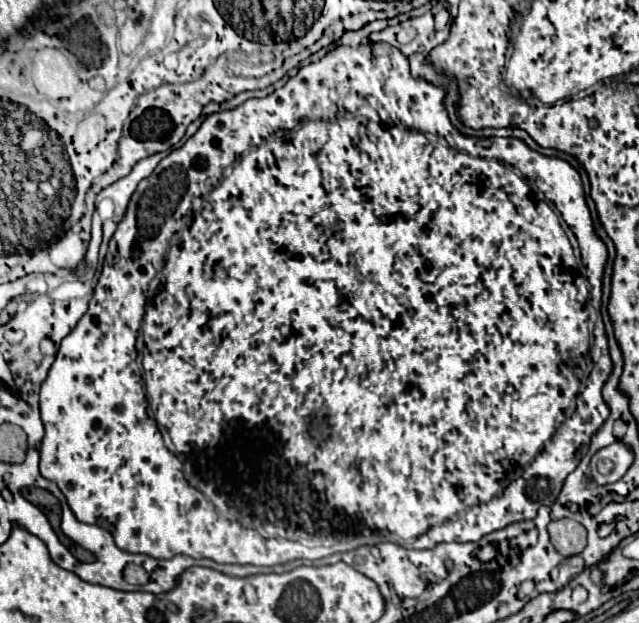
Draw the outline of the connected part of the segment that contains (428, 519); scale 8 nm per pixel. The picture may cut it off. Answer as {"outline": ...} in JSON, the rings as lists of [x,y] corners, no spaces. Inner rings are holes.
{"outline":[[[378,42],[378,44],[362,44],[362,46],[358,46],[358,48],[348,48],[348,46],[336,46],[336,48],[334,48],[334,50],[330,50],[330,52],[328,52],[328,54],[326,54],[326,56],[324,56],[324,58],[322,58],[322,60],[320,60],[320,62],[314,62],[314,64],[308,64],[308,66],[304,66],[304,68],[300,68],[300,70],[298,70],[298,74],[296,74],[296,76],[294,76],[294,78],[290,78],[290,80],[288,80],[288,82],[286,82],[286,84],[284,84],[284,86],[282,86],[282,88],[278,88],[278,90],[274,90],[274,92],[272,92],[272,94],[268,94],[268,96],[266,96],[266,98],[252,98],[252,100],[246,100],[246,102],[244,102],[244,104],[240,104],[240,106],[236,106],[236,108],[234,108],[234,110],[224,110],[224,112],[216,112],[216,114],[210,114],[210,116],[206,116],[206,120],[204,120],[204,122],[202,122],[202,126],[200,126],[200,128],[198,128],[198,132],[196,132],[196,134],[194,134],[194,136],[192,136],[192,138],[188,138],[188,140],[186,140],[186,144],[184,144],[184,146],[182,146],[182,148],[176,148],[176,150],[172,150],[172,152],[170,152],[170,154],[168,154],[168,156],[166,156],[166,158],[162,158],[162,160],[160,160],[160,164],[158,164],[158,168],[156,168],[156,170],[154,170],[154,172],[152,172],[152,174],[150,174],[150,176],[148,176],[148,178],[146,178],[146,180],[142,180],[142,182],[140,182],[140,184],[138,184],[138,188],[136,188],[136,192],[134,192],[134,196],[132,196],[132,198],[130,198],[130,204],[128,204],[128,208],[126,208],[126,212],[124,212],[124,218],[122,218],[122,220],[120,220],[120,224],[118,224],[118,228],[116,228],[116,232],[114,232],[114,236],[112,236],[112,240],[110,240],[110,248],[108,248],[108,254],[106,254],[106,258],[104,258],[104,266],[102,266],[102,274],[100,274],[100,278],[98,278],[98,284],[96,284],[96,288],[94,288],[94,296],[92,296],[92,300],[90,300],[90,304],[88,304],[88,312],[86,312],[86,314],[84,314],[84,316],[82,316],[82,318],[80,318],[80,322],[78,322],[78,326],[76,326],[76,328],[74,328],[74,330],[72,330],[72,332],[70,332],[70,334],[68,334],[68,336],[66,336],[66,338],[64,338],[64,340],[62,340],[62,342],[60,342],[60,348],[58,348],[58,356],[56,356],[56,360],[54,360],[54,364],[52,364],[52,368],[50,368],[50,372],[48,372],[48,378],[46,378],[46,380],[44,380],[44,382],[42,382],[42,390],[40,390],[40,414],[42,414],[42,422],[44,422],[44,428],[46,428],[46,436],[44,436],[44,440],[42,440],[42,446],[40,446],[40,474],[42,474],[42,476],[44,476],[44,478],[46,478],[46,480],[50,480],[50,482],[56,482],[56,484],[58,484],[58,488],[60,488],[60,490],[62,490],[62,494],[64,494],[64,496],[66,496],[66,500],[68,500],[68,506],[70,506],[70,508],[72,508],[72,512],[74,512],[74,516],[76,516],[76,518],[78,518],[78,520],[80,520],[80,522],[86,522],[86,524],[98,524],[98,526],[102,526],[102,528],[106,528],[106,530],[108,530],[108,532],[110,532],[110,534],[112,534],[112,536],[114,536],[114,542],[116,542],[116,546],[118,546],[118,548],[120,548],[120,550],[124,550],[124,552],[138,552],[138,554],[146,554],[146,556],[152,556],[152,558],[158,558],[158,560],[168,560],[168,558],[172,558],[172,556],[176,556],[176,554],[186,554],[186,556],[192,556],[192,558],[212,558],[212,560],[216,560],[216,562],[220,562],[220,564],[254,564],[254,566],[274,566],[274,564],[280,564],[280,566],[282,566],[282,568],[280,568],[280,574],[282,574],[282,572],[288,572],[288,570],[294,570],[294,568],[298,568],[298,566],[330,566],[330,564],[336,564],[336,562],[344,562],[344,560],[340,560],[340,558],[338,558],[338,554],[344,554],[344,552],[348,552],[348,550],[354,550],[354,548],[360,548],[360,546],[376,546],[376,544],[378,544],[378,542],[384,542],[384,540],[394,540],[394,536],[398,536],[398,538],[402,538],[402,540],[404,540],[404,542],[402,542],[402,540],[398,540],[398,542],[396,542],[396,544],[398,544],[398,546],[404,546],[404,548],[418,548],[418,550],[422,550],[422,548],[434,548],[434,546],[436,546],[436,544],[440,544],[440,542],[478,542],[478,540],[480,540],[480,538],[482,538],[482,536],[484,536],[484,534],[490,534],[490,532],[494,532],[494,530],[500,530],[500,528],[506,528],[506,526],[508,526],[508,524],[512,524],[512,522],[518,522],[518,520],[528,520],[528,518],[534,518],[534,516],[536,516],[536,512],[538,512],[538,508],[540,508],[540,506],[544,506],[544,504],[546,504],[546,506],[552,506],[552,504],[554,504],[554,502],[556,502],[556,496],[558,496],[558,494],[560,494],[560,490],[562,490],[562,484],[564,484],[564,478],[566,478],[566,476],[568,476],[568,474],[570,474],[570,472],[572,472],[572,470],[574,470],[574,468],[576,468],[576,466],[578,466],[578,462],[580,462],[580,454],[582,454],[582,448],[586,448],[586,446],[588,446],[588,444],[590,444],[590,438],[592,438],[592,434],[594,434],[594,432],[596,432],[596,430],[598,430],[598,428],[600,428],[600,426],[602,426],[602,422],[604,422],[604,420],[606,420],[606,418],[608,418],[608,414],[610,414],[610,410],[608,410],[608,408],[606,408],[606,402],[604,402],[604,400],[602,400],[602,394],[600,394],[600,390],[602,390],[602,386],[604,386],[604,382],[606,382],[606,380],[608,380],[608,376],[610,376],[610,372],[612,372],[612,360],[611,360],[611,357],[610,357],[610,354],[609,354],[609,349],[608,349],[608,338],[607,338],[607,335],[606,335],[606,332],[605,332],[605,328],[604,328],[604,325],[602,325],[602,326],[600,326],[600,327],[599,327],[599,326],[598,326],[598,327],[597,327],[597,328],[596,328],[596,329],[595,329],[595,330],[594,330],[594,335],[595,335],[595,338],[594,338],[594,345],[593,345],[593,346],[592,346],[592,348],[591,348],[591,352],[590,352],[590,358],[591,358],[591,359],[592,359],[592,360],[590,360],[590,358],[588,358],[588,350],[590,350],[590,332],[588,332],[588,312],[586,312],[586,302],[588,302],[588,282],[589,282],[589,284],[590,284],[590,287],[591,287],[591,289],[590,289],[590,297],[589,297],[589,303],[590,303],[590,304],[591,304],[591,305],[592,305],[592,306],[593,306],[593,307],[594,307],[594,308],[596,308],[596,309],[597,309],[597,310],[600,310],[600,308],[601,308],[601,297],[602,297],[602,276],[603,276],[603,273],[604,273],[604,264],[606,264],[606,258],[608,258],[608,252],[606,252],[606,246],[604,246],[604,242],[602,242],[602,240],[600,240],[600,238],[598,238],[598,236],[596,236],[596,232],[594,232],[594,226],[592,226],[592,218],[590,218],[590,210],[588,210],[588,206],[586,206],[586,200],[584,200],[584,190],[582,190],[582,182],[580,182],[580,174],[578,174],[578,172],[576,172],[576,170],[574,170],[574,168],[572,168],[572,166],[570,166],[570,164],[568,164],[568,162],[564,162],[564,160],[560,160],[560,158],[548,158],[548,156],[542,156],[542,154],[538,154],[538,152],[534,152],[534,150],[530,150],[530,148],[528,148],[528,146],[526,146],[526,144],[524,144],[524,142],[522,142],[522,140],[518,140],[518,138],[468,138],[468,136],[464,136],[464,138],[462,138],[462,136],[460,136],[460,132],[458,132],[458,130],[456,130],[456,128],[454,128],[454,126],[452,126],[452,124],[450,124],[450,120],[448,120],[448,112],[446,112],[446,108],[444,108],[444,104],[442,104],[442,98],[444,98],[444,90],[442,90],[442,88],[438,88],[438,86],[434,86],[434,84],[428,84],[428,82],[426,82],[426,80],[414,80],[414,78],[412,78],[412,76],[410,76],[410,68],[408,68],[408,60],[406,60],[406,56],[404,56],[404,54],[402,54],[402,52],[400,52],[400,50],[398,50],[398,48],[394,48],[394,46],[388,46],[388,44],[384,44],[384,42]],[[426,134],[432,134],[432,136],[434,136],[434,138],[436,138],[436,140],[428,140],[428,138],[426,138]],[[446,138],[454,138],[454,142],[456,142],[456,148],[454,148],[454,146],[450,146],[450,144],[446,144]],[[530,184],[532,184],[532,186],[534,186],[534,190],[538,190],[538,192],[542,192],[542,194],[546,194],[546,198],[548,198],[548,200],[550,200],[550,202],[552,202],[552,204],[554,204],[554,206],[556,206],[556,210],[558,210],[558,212],[560,212],[560,216],[562,216],[562,218],[564,218],[564,222],[566,222],[566,224],[568,224],[568,226],[570,226],[570,228],[572,228],[572,232],[574,232],[574,236],[576,236],[576,240],[578,240],[578,244],[580,244],[580,252],[581,252],[581,259],[582,259],[582,262],[583,262],[583,264],[585,264],[585,266],[586,266],[586,276],[588,276],[588,280],[586,280],[586,276],[584,276],[584,274],[582,274],[582,270],[580,270],[580,264],[578,264],[578,262],[576,262],[576,258],[574,258],[574,252],[572,252],[572,246],[570,246],[570,242],[568,242],[568,238],[566,238],[566,234],[564,234],[564,230],[562,230],[562,226],[560,226],[560,220],[558,220],[558,216],[556,216],[556,214],[554,214],[554,210],[552,210],[552,208],[550,208],[550,206],[548,206],[548,204],[546,204],[546,202],[542,202],[542,200],[538,200],[538,198],[536,198],[536,196],[534,196],[534,190],[532,190],[532,186],[530,186]],[[144,344],[146,344],[146,348],[144,348],[144,382],[146,382],[146,390],[148,390],[148,392],[150,392],[150,410],[152,410],[152,416],[154,416],[154,418],[150,418],[150,416],[148,416],[148,400],[146,400],[146,390],[144,390],[144,382],[142,382],[142,370],[141,370],[141,369],[142,369],[142,367],[141,367],[141,366],[138,366],[138,363],[137,363],[137,358],[138,358],[138,352],[137,352],[137,351],[139,351],[139,352],[140,352],[140,351],[142,351],[142,349],[143,349],[143,347],[144,347]],[[592,368],[598,368],[598,372],[599,372],[599,375],[590,375],[590,372],[592,372]],[[158,426],[164,426],[164,428],[166,428],[166,430],[168,430],[168,434],[170,434],[170,438],[172,438],[172,442],[174,442],[174,448],[176,448],[176,454],[182,454],[182,456],[184,456],[184,458],[186,458],[186,460],[188,460],[188,462],[192,462],[192,464],[194,464],[194,476],[196,476],[196,484],[200,484],[200,486],[192,486],[192,484],[190,484],[190,482],[188,482],[188,484],[184,484],[184,480],[186,480],[186,476],[184,476],[184,466],[182,466],[182,462],[180,462],[180,460],[178,460],[178,456],[176,456],[176,454],[172,454],[172,452],[170,452],[170,450],[168,450],[168,448],[166,448],[166,444],[164,444],[164,438],[162,438],[162,434],[160,434],[160,428],[158,428]]]}

